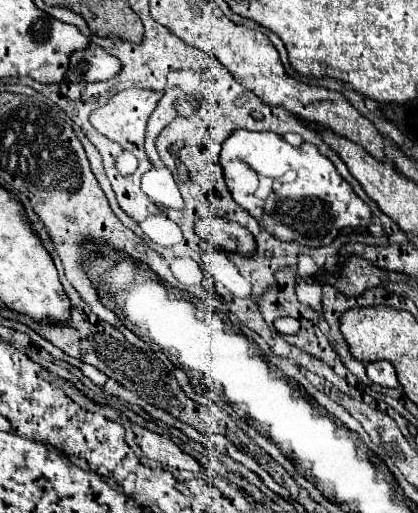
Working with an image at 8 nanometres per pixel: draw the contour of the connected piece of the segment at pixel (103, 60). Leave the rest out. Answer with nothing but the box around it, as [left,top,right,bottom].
[67,44,121,82]

